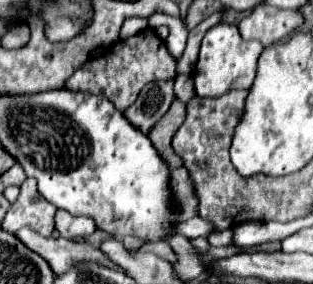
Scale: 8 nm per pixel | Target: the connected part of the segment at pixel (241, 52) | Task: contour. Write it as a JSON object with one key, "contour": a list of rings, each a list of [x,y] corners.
{"contour":[[[217,23],[205,33],[201,41],[199,61],[193,69],[195,93],[199,97],[219,97],[231,89],[249,89],[257,75],[257,59],[261,51],[263,51],[263,45],[257,41],[241,39],[239,29],[235,25]]]}

